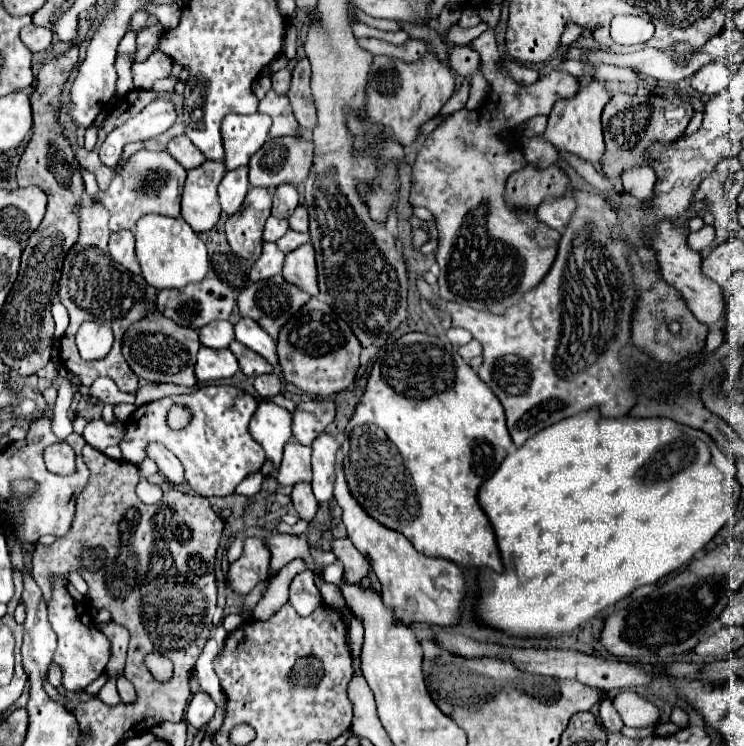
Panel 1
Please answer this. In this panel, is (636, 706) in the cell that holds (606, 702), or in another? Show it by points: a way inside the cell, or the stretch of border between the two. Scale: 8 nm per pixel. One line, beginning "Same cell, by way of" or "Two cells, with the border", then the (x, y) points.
Two cells, with the border (614, 697), (614, 705), (616, 706), (616, 709), (618, 710), (618, 713), (620, 714), (620, 717), (622, 718), (622, 721), (624, 722), (625, 726)

